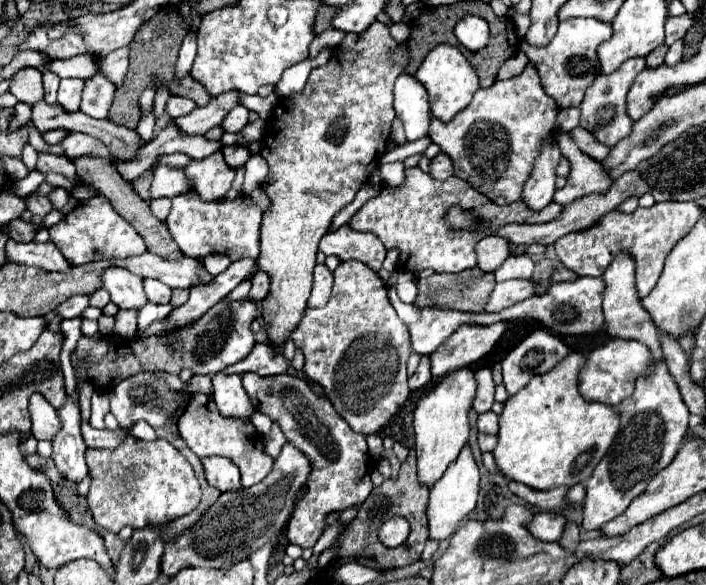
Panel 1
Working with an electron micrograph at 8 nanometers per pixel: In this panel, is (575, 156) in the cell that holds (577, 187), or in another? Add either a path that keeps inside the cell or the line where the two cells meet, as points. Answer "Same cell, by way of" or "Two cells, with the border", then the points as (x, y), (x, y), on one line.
Same cell, by way of (583, 171)

